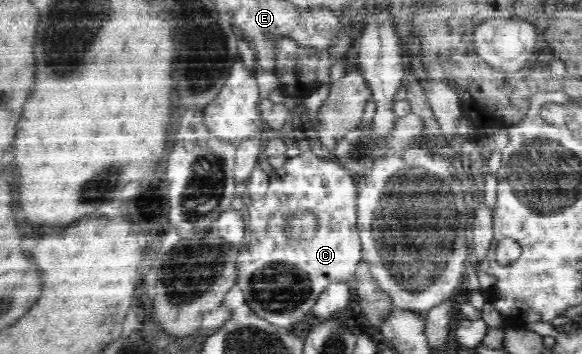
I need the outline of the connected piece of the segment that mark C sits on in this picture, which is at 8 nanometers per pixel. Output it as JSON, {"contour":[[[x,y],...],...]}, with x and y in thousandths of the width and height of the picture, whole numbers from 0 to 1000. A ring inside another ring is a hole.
{"contour":[[[533,427],[491,446],[481,477],[467,483],[471,500],[491,506],[467,506],[464,540],[450,562],[423,571],[423,590],[430,590],[423,596],[430,613],[423,669],[430,726],[409,749],[409,811],[435,884],[488,929],[519,907],[570,799],[607,802],[613,749],[624,734],[612,658],[608,506],[581,460],[560,455],[572,449],[569,441],[546,444]],[[512,593],[536,593],[543,610],[546,653],[536,675],[495,675],[488,664],[491,607]]]}

